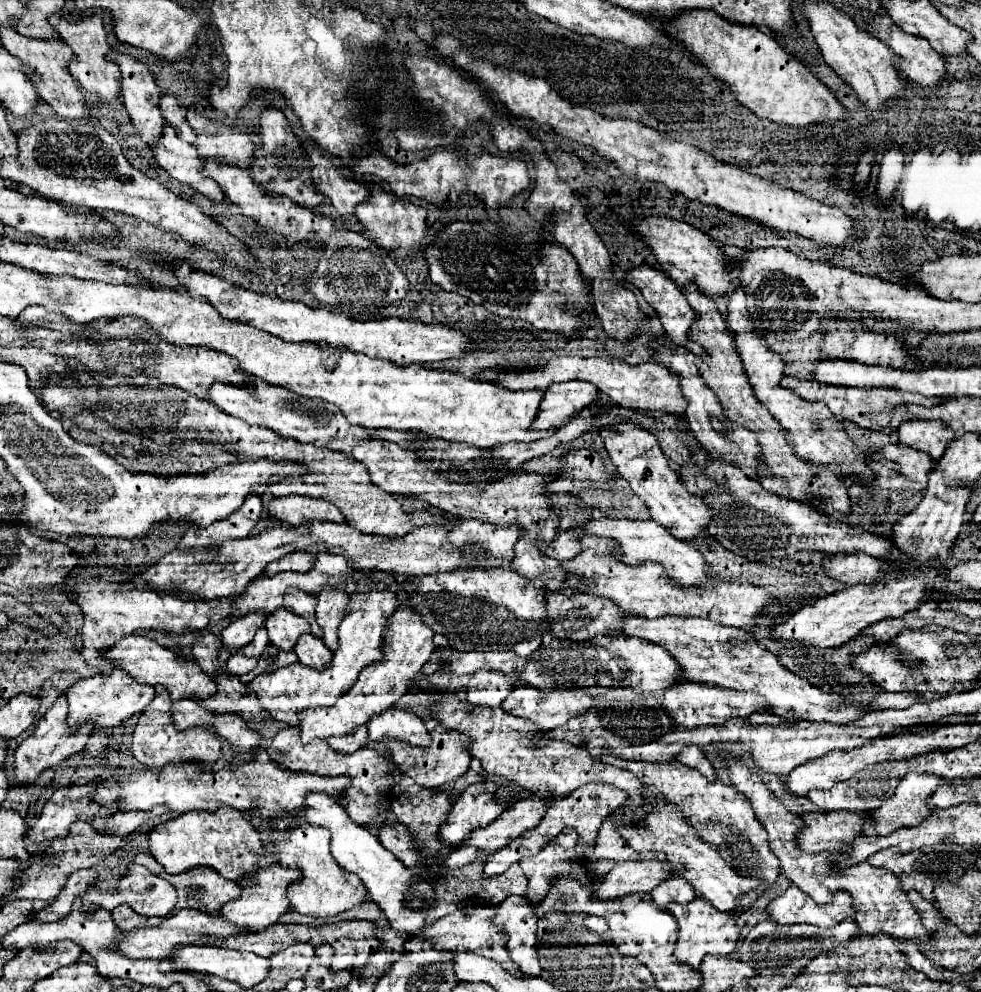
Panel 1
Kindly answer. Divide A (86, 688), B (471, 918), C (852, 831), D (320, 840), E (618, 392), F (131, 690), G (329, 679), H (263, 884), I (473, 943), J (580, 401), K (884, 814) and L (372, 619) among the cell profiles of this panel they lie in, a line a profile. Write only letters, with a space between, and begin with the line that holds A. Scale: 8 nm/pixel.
A F
B I
C
D
E
G L
H
J
K

